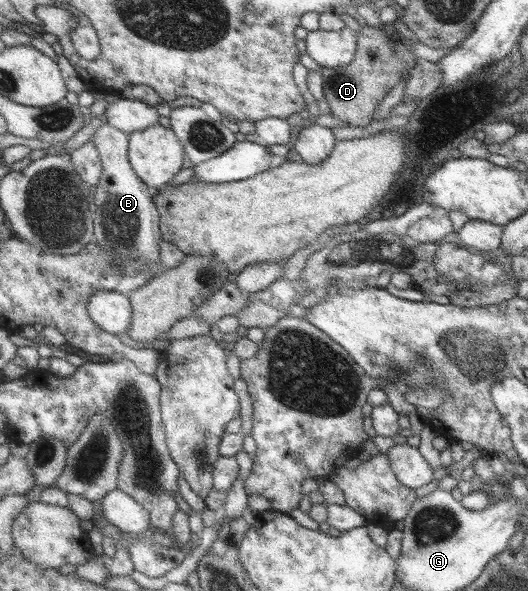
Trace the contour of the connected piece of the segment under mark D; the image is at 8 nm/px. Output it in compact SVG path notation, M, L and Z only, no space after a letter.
M394 23L383 24L379 29L364 26L360 33L356 32L357 46L353 62L338 69L321 70L329 113L348 127L365 127L371 123L383 97L401 80L402 73L409 73L417 60L410 50L410 44L410 39L400 34L394 28Z

